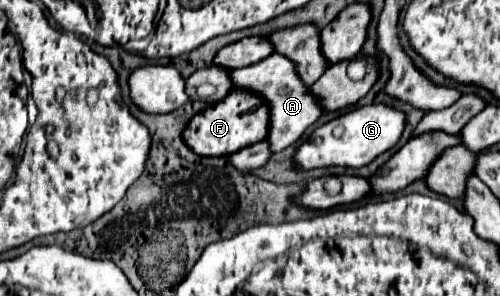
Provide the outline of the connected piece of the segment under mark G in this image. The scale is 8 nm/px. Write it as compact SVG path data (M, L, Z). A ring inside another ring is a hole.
M377 102L369 106L361 106L341 114L339 118L319 126L309 140L305 140L295 156L299 168L323 168L323 166L349 166L361 168L373 162L379 154L391 150L405 130L405 112L397 110L389 104Z

